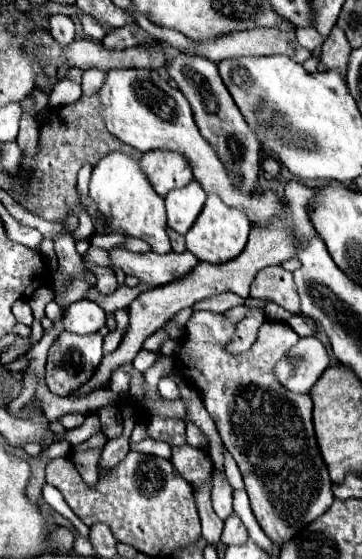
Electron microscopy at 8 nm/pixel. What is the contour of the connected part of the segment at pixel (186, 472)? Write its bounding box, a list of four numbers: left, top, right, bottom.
[170,444,214,486]

